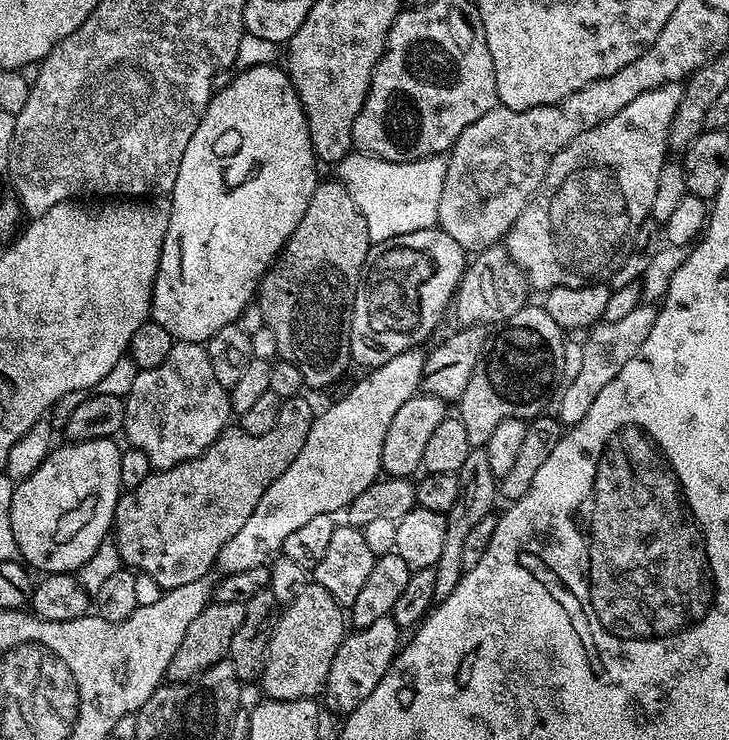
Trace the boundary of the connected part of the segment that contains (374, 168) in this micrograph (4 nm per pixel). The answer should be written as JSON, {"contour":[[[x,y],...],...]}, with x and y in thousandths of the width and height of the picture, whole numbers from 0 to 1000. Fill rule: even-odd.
{"contour":[[[484,203],[460,223],[458,238],[480,257],[486,278],[502,295],[502,311],[510,330],[546,316],[599,307],[601,268],[606,268],[606,246],[612,246],[615,212],[586,211],[568,219],[535,219],[502,205]]]}

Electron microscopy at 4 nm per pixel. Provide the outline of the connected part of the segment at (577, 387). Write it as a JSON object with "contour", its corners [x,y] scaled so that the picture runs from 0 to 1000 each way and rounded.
{"contour":[[[879,408],[870,419],[864,419],[864,424],[859,424],[859,430],[848,435],[824,435],[802,453],[808,454],[802,457],[801,472],[796,476],[796,493],[779,526],[767,531],[765,566],[770,573],[783,576],[804,565],[804,554],[815,549],[815,538],[820,538],[820,531],[842,512],[842,505],[848,505],[848,500],[853,500],[864,484],[878,480],[878,469],[886,462],[886,451],[892,451],[892,441],[897,441],[900,424],[901,418],[893,409]]]}

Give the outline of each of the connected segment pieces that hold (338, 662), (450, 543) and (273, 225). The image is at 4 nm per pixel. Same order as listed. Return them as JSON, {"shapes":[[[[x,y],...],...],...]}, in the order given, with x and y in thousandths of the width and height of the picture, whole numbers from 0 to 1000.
{"shapes":[[[[536,832],[519,835],[519,841],[513,841],[509,846],[479,853],[472,861],[469,873],[464,873],[464,884],[458,884],[458,895],[453,895],[453,911],[447,916],[442,936],[442,946],[447,957],[447,950],[450,950],[451,959],[462,962],[466,970],[476,970],[481,962],[491,959],[491,954],[497,954],[497,949],[502,943],[508,943],[513,927],[519,927],[519,922],[524,922],[529,905],[538,899],[539,889],[549,880],[551,874],[549,859],[551,859],[551,850],[538,839]]],[[[663,605],[647,607],[628,642],[628,678],[623,678],[623,684],[612,695],[612,732],[606,732],[606,754],[601,754],[597,766],[595,803],[599,812],[623,803],[623,792],[628,792],[632,778],[639,772],[634,765],[634,738],[639,734],[639,722],[645,722],[645,715],[653,707],[661,705],[661,700],[676,696],[675,685],[679,684],[680,676],[683,677],[683,646],[672,635],[672,619],[667,616]]],[[[361,86],[325,96],[318,104],[316,116],[300,120],[292,128],[272,176],[266,176],[266,186],[261,186],[261,197],[255,197],[250,208],[250,219],[244,224],[244,241],[239,246],[239,257],[233,261],[236,277],[233,305],[228,311],[228,327],[222,327],[219,358],[214,366],[214,385],[209,393],[207,436],[228,445],[236,453],[237,461],[248,465],[277,466],[284,466],[285,458],[299,451],[305,441],[325,436],[332,419],[337,419],[337,414],[347,409],[359,374],[373,361],[373,355],[388,338],[390,328],[398,322],[398,316],[403,316],[409,300],[414,300],[414,289],[420,289],[420,278],[436,247],[433,226],[436,226],[436,218],[432,205],[428,204],[417,145],[394,96],[379,86]]]]}

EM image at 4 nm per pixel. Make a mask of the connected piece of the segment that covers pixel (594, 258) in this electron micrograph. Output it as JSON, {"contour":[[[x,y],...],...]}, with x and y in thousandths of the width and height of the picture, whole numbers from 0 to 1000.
{"contour":[[[937,112],[909,114],[886,127],[875,127],[864,143],[848,149],[824,168],[793,181],[754,219],[752,234],[730,272],[711,289],[694,320],[700,349],[719,366],[731,391],[750,392],[765,386],[797,389],[805,384],[827,384],[860,358],[868,345],[867,328],[878,307],[894,291],[897,262],[903,258],[903,235],[918,209],[916,182],[925,154],[936,138]]]}

